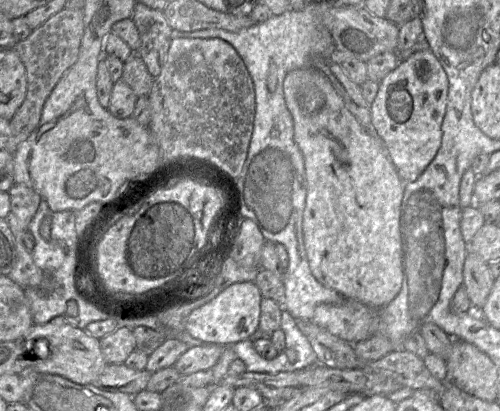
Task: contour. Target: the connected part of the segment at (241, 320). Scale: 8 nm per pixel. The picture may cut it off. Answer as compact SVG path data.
M237 282L222 290L209 302L190 312L185 330L195 339L222 346L249 339L259 327L262 295L254 282Z

